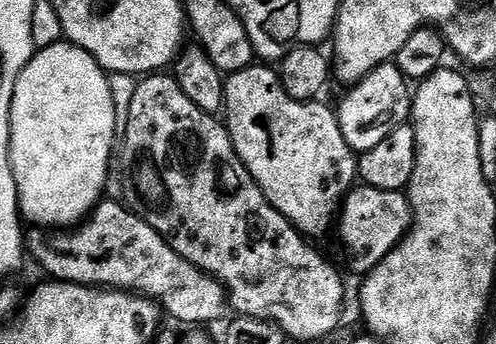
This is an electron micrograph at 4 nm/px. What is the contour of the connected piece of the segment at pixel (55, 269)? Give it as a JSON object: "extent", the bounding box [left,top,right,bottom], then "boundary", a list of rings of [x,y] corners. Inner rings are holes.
{"extent":[30,199,226,326],"boundary":[[[101,199],[92,209],[90,215],[75,230],[65,231],[63,234],[48,234],[31,241],[30,256],[37,260],[51,279],[65,284],[86,284],[99,286],[105,290],[119,290],[137,296],[143,296],[155,302],[165,313],[168,312],[180,324],[188,326],[208,326],[220,315],[226,312],[226,289],[215,276],[209,276],[201,268],[195,268],[186,258],[179,256],[169,244],[164,241],[144,221],[143,215],[129,210],[117,200]]]}

